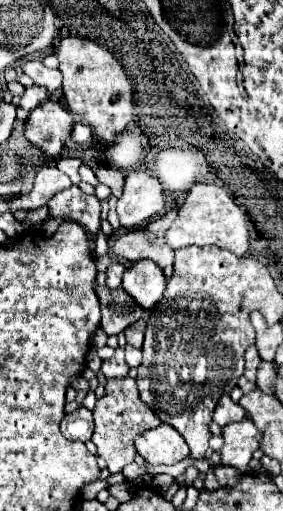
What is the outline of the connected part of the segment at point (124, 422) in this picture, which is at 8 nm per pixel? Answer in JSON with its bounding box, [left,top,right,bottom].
[92,375,160,473]

